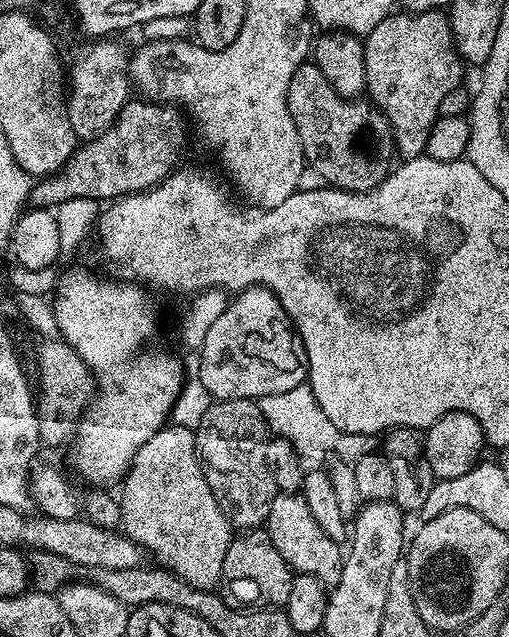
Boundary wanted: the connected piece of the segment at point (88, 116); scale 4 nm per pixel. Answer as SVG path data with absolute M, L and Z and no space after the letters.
M95 39L87 44L91 45L85 46L84 49L76 55L75 62L73 62L72 65L69 65L69 92L67 95L67 114L69 115L69 123L73 127L75 136L79 139L90 139L93 137L100 137L101 134L104 133L105 130L108 129L109 126L111 126L116 119L118 119L121 107L125 107L125 103L132 96L133 93L133 86L131 83L131 78L129 76L128 50L123 50L122 47L119 46L117 42L115 42L115 39Z

